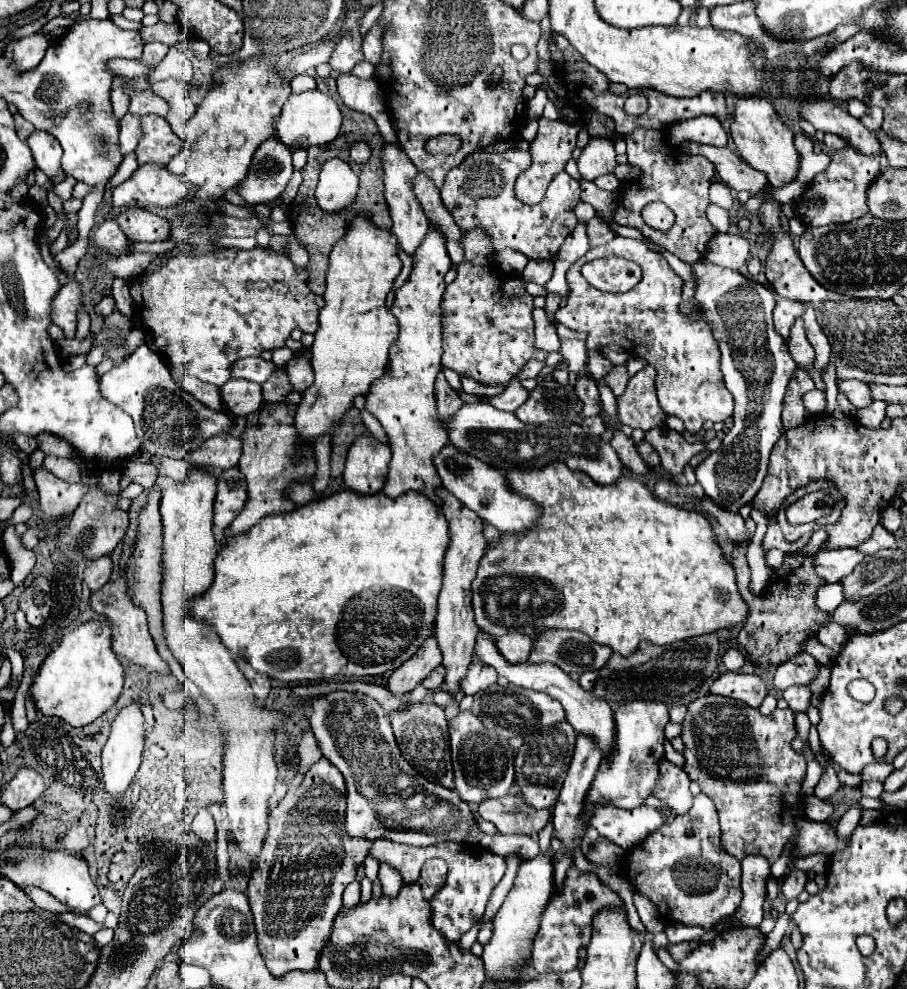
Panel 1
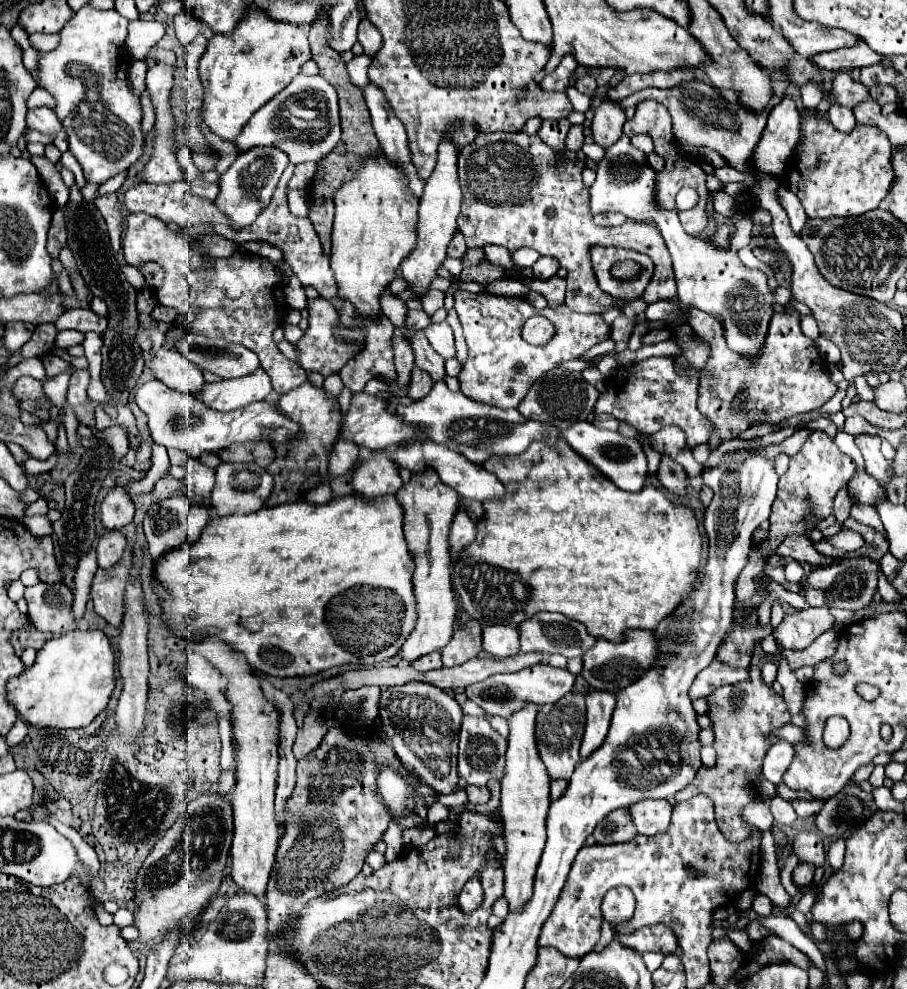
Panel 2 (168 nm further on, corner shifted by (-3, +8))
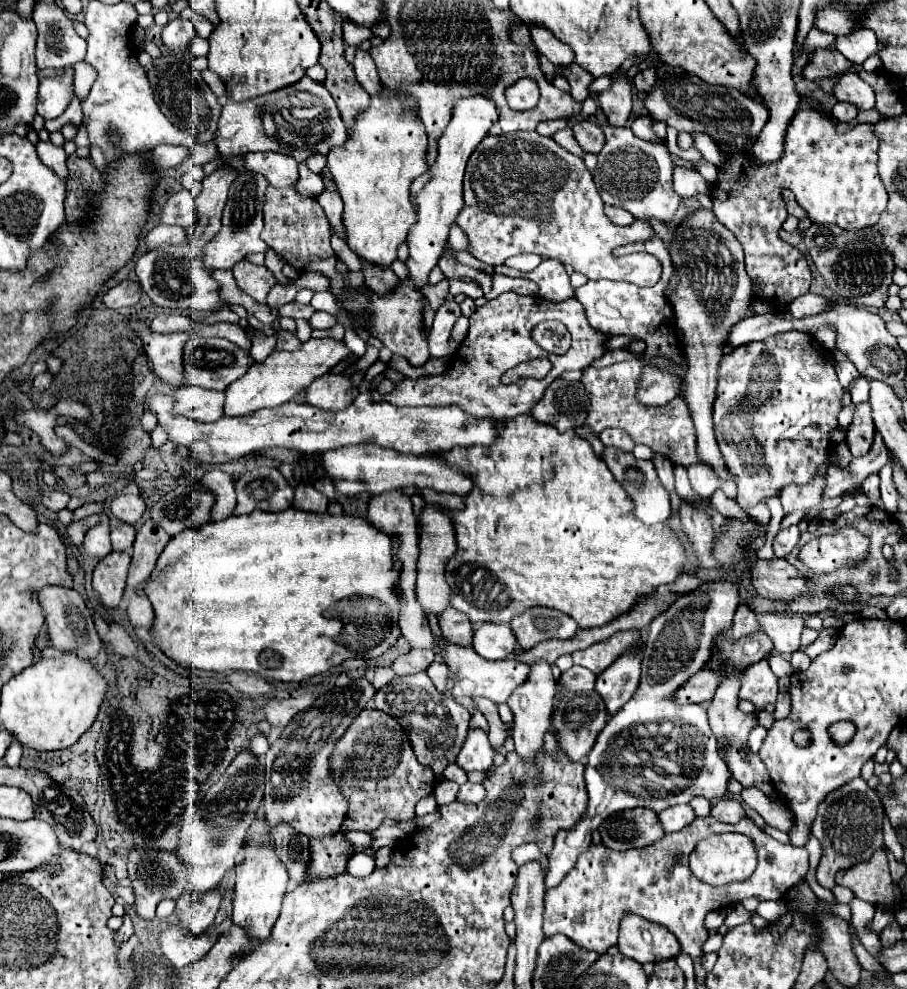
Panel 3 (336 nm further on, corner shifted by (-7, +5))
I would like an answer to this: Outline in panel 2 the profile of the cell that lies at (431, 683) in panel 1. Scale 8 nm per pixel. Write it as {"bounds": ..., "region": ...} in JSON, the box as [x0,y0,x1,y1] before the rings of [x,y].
{"bounds":[413,652,443,672],"region":[[[433,652],[433,654],[427,654],[425,658],[419,658],[417,662],[413,662],[413,668],[419,670],[419,672],[425,672],[425,670],[437,670],[443,666],[443,660],[441,660],[441,652]]]}

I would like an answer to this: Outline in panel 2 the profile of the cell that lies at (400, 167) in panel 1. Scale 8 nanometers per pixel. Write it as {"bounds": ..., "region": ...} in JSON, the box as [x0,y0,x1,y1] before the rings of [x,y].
{"bounds":[363,84,425,200],"region":[[[369,84],[363,90],[363,94],[365,94],[365,100],[367,100],[369,112],[371,112],[373,128],[375,128],[377,140],[381,144],[383,156],[389,158],[391,164],[399,166],[405,172],[409,192],[417,200],[421,200],[425,182],[419,178],[417,168],[415,168],[415,164],[411,160],[411,148],[409,148],[405,126],[401,124],[399,118],[395,118],[389,102],[385,102],[385,96],[381,94],[381,90],[377,90],[377,86]]]}

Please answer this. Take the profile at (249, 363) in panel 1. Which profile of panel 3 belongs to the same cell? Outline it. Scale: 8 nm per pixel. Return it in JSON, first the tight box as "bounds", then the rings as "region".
{"bounds":[185,337,253,391],"region":[[[193,337],[185,345],[185,385],[197,385],[211,391],[225,391],[229,383],[243,377],[253,363],[247,349],[237,347],[227,339],[205,339]]]}

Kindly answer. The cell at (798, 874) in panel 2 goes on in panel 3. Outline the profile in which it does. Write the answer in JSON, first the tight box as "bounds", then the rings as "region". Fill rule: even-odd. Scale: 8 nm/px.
{"bounds":[813,777,885,889],"region":[[[861,777],[845,783],[843,787],[835,789],[833,793],[829,793],[825,797],[825,801],[819,805],[813,829],[837,829],[837,845],[833,845],[837,849],[831,849],[829,855],[825,851],[825,855],[821,857],[821,863],[817,869],[819,885],[833,889],[835,877],[839,871],[843,871],[843,869],[847,871],[849,867],[853,867],[857,863],[869,861],[877,849],[885,847],[885,843],[883,843],[883,817],[885,817],[885,813],[881,809],[881,799]],[[841,841],[845,843],[843,851],[839,849]]]}

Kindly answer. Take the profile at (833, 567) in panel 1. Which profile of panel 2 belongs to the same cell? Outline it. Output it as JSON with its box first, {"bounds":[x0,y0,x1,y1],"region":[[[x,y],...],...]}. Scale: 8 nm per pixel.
{"bounds":[773,536,837,570],"region":[[[789,536],[789,538],[785,538],[785,542],[773,554],[781,554],[781,556],[789,556],[789,558],[799,560],[799,562],[807,562],[807,564],[813,566],[813,570],[829,568],[837,560],[833,556],[819,554],[815,550],[813,542],[807,536]]]}

